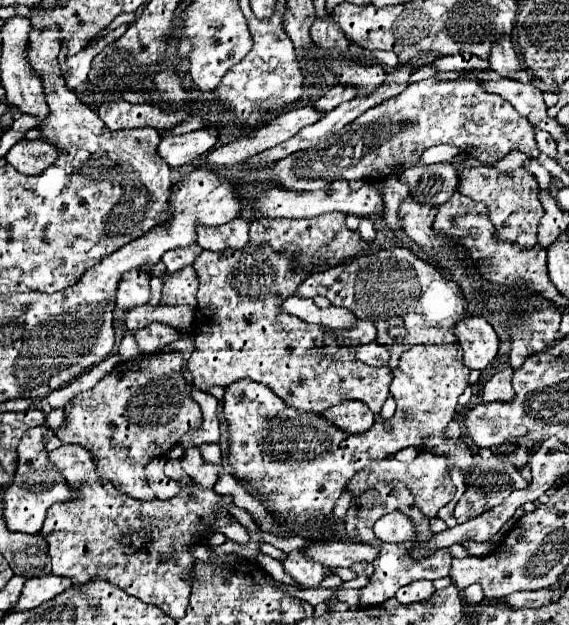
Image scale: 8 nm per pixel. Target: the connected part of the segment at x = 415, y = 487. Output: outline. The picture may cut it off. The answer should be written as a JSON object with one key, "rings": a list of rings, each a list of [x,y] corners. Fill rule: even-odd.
{"rings":[[[421,452],[421,456],[417,456],[413,462],[409,464],[403,464],[395,458],[393,459],[382,459],[373,460],[370,465],[361,472],[357,472],[351,482],[347,484],[347,488],[351,490],[353,496],[369,490],[371,486],[375,486],[377,482],[391,482],[391,480],[401,480],[409,486],[411,494],[415,496],[415,504],[419,506],[419,510],[427,516],[427,518],[435,518],[437,512],[447,506],[453,496],[455,496],[455,486],[449,478],[449,472],[447,472],[447,462],[441,458],[441,456],[435,456],[431,452]],[[365,471],[365,472],[363,472]],[[375,471],[375,472],[374,472]]]}

